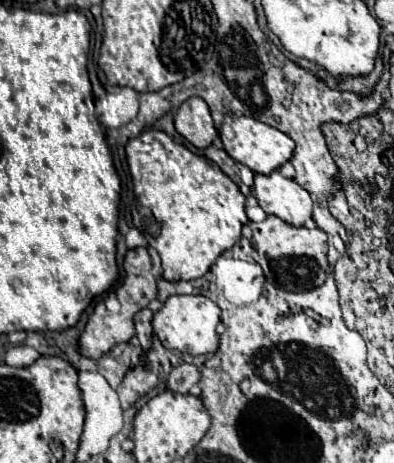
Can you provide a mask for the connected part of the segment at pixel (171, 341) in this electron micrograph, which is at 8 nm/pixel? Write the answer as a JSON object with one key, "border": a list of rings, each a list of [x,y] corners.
{"border":[[[173,295],[169,297],[163,307],[153,315],[153,329],[159,341],[167,349],[175,349],[189,355],[211,355],[219,347],[217,323],[219,323],[219,307],[203,297],[203,295]]]}

